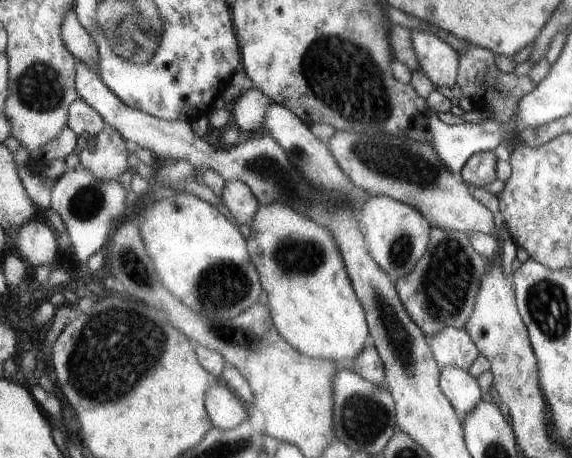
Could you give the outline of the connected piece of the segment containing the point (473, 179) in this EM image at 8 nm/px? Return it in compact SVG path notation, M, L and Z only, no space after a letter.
M481 151L467 160L459 174L471 188L485 188L496 179L496 164L497 158L493 151Z

